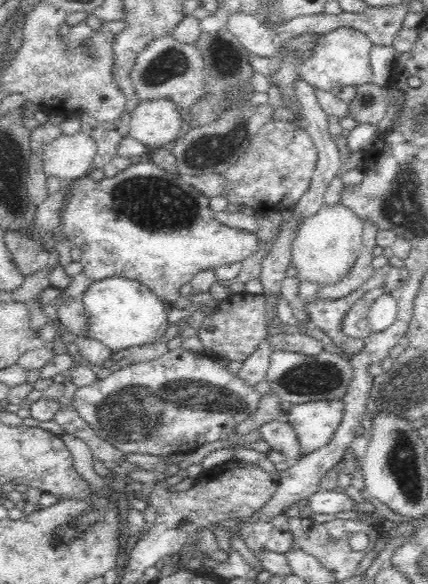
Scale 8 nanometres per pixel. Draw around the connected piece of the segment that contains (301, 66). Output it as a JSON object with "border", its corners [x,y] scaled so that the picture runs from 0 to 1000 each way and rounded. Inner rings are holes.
{"border":[[[797,45],[771,57],[743,62],[717,101],[692,108],[696,132],[720,139],[743,154],[773,158],[797,146],[855,146],[869,139],[864,87],[871,74],[862,63],[834,50]]]}

